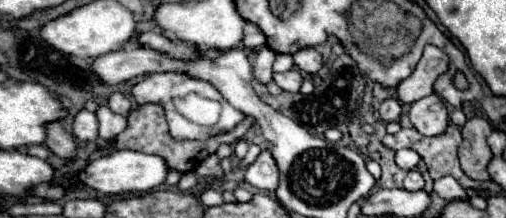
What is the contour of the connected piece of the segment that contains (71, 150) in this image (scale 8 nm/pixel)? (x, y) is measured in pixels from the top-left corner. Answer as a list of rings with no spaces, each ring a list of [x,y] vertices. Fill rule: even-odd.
[[[59,122],[47,126],[47,148],[61,156],[63,160],[75,160],[77,158],[77,142],[75,138],[63,130]]]

